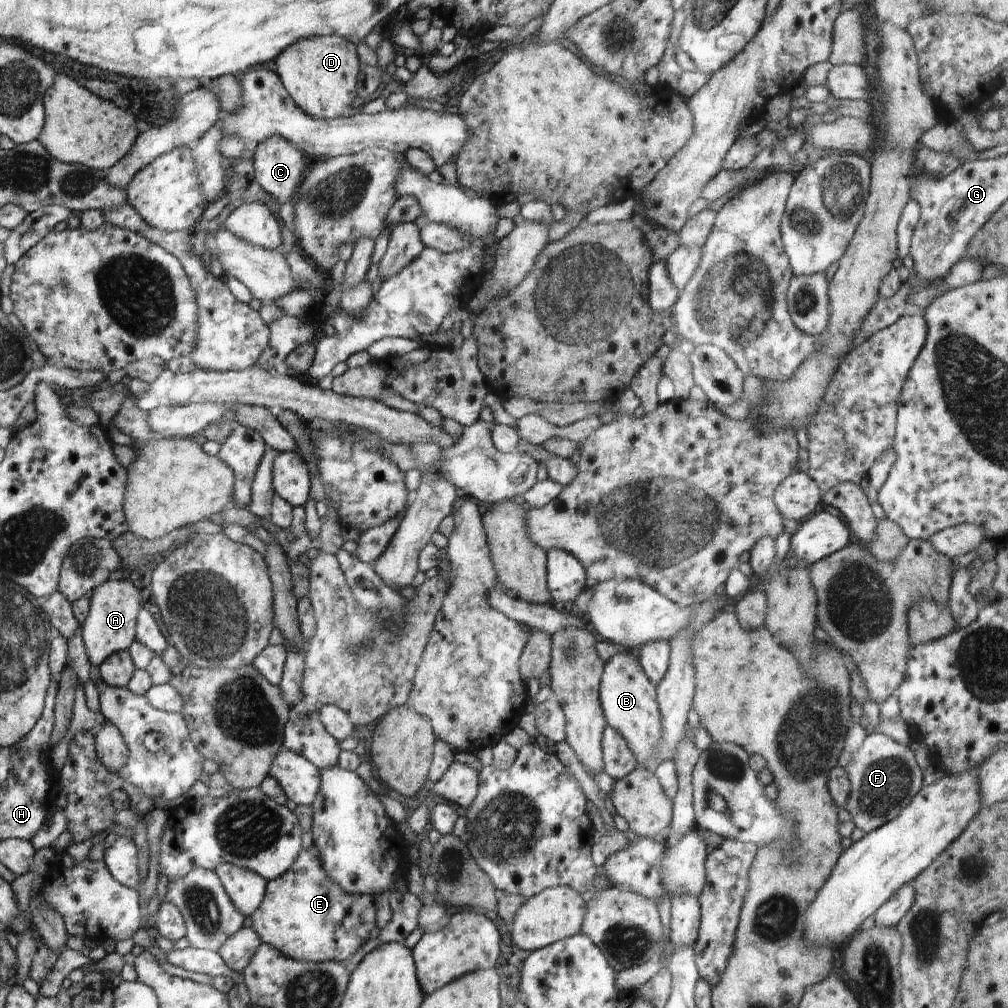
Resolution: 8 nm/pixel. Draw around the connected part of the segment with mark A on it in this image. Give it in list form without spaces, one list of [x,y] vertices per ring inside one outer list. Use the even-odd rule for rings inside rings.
[[[127,579],[103,582],[93,590],[89,613],[80,624],[88,660],[100,666],[114,653],[125,652],[137,640],[137,618],[140,616],[140,592]]]

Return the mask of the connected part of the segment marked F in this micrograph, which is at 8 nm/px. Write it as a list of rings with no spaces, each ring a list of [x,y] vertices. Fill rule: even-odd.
[[[874,729],[868,731],[860,748],[852,753],[852,760],[845,771],[851,782],[845,809],[852,815],[855,826],[865,833],[896,818],[923,787],[923,770],[918,766],[911,747]]]

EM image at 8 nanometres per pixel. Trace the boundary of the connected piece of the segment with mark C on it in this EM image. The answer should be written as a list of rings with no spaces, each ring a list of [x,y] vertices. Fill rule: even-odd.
[[[270,136],[264,142],[257,144],[256,152],[253,155],[254,178],[276,203],[291,202],[292,195],[302,184],[302,180],[304,180],[302,173],[306,168],[302,155],[296,145],[284,140],[282,136]]]

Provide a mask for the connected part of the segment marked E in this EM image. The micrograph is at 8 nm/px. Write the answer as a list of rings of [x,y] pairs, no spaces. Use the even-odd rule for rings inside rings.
[[[312,846],[310,849],[301,848],[299,855],[296,857],[294,864],[290,868],[273,881],[267,881],[266,894],[263,898],[263,901],[260,903],[260,906],[251,914],[253,920],[253,929],[256,931],[257,936],[262,943],[268,943],[270,946],[273,946],[276,950],[279,950],[284,956],[288,958],[293,958],[297,961],[306,961],[306,962],[347,962],[347,960],[354,955],[358,948],[362,947],[366,940],[369,938],[369,932],[372,927],[376,926],[376,903],[374,896],[369,894],[357,895],[346,893],[341,890],[340,886],[336,885],[328,878],[324,867],[322,866],[321,860],[318,856],[318,851],[316,847]]]

